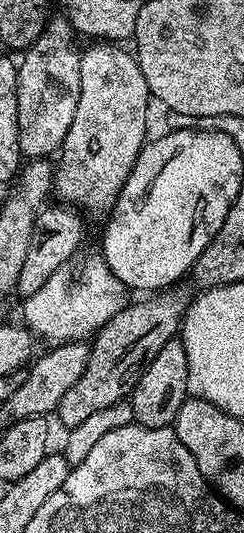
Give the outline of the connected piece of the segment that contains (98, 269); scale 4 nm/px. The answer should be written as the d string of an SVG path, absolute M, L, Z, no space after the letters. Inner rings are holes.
M101 255L86 256L82 260L83 266L78 269L77 259L62 264L36 294L25 297L22 303L21 323L29 328L35 337L50 340L51 345L67 344L69 340L89 341L95 332L99 332L104 325L120 310L124 310L131 303L132 296L126 284L112 274Z

